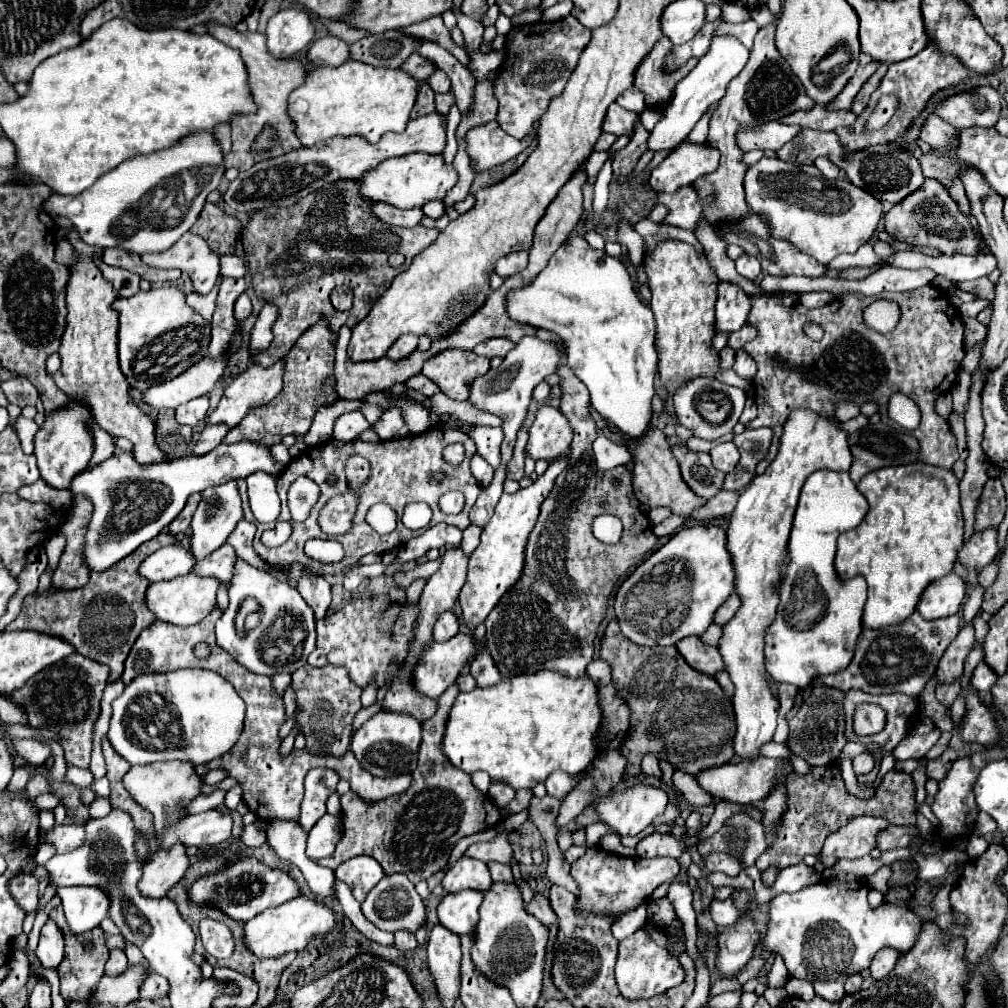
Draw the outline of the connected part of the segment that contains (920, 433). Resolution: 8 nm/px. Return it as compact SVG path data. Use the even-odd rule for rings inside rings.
M931 284L883 298L899 300L901 310L899 324L887 334L875 332L863 322L863 310L873 302L869 296L841 294L831 304L815 310L807 310L798 297L753 296L749 322L757 326L759 334L753 342L747 342L745 352L757 364L753 384L759 416L751 422L751 428L769 426L775 430L773 446L763 464L757 464L757 474L763 474L775 460L783 424L793 410L807 408L825 418L835 418L835 406L839 402L877 402L881 422L919 440L921 462L941 468L951 468L955 464L959 458L955 436L947 420L935 412L935 400L941 390L947 392L955 384L961 360L965 358L961 314L951 308L945 292ZM809 322L823 328L825 334L821 340L811 342L811 338L805 336L803 326ZM893 392L907 394L919 406L921 424L915 430L905 430L889 420L887 400Z

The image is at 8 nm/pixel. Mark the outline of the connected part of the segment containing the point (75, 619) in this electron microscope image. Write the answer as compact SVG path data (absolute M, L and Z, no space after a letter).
M159 534L147 546L139 546L131 558L123 558L111 566L111 570L103 570L103 574L91 574L87 586L77 590L55 590L47 588L43 594L29 594L23 602L21 614L11 622L5 630L35 630L41 634L51 634L71 642L75 652L109 666L107 682L115 682L123 674L123 662L135 644L141 630L151 626L155 618L151 616L145 604L145 590L149 582L139 576L139 564L153 554L155 550L175 544L175 538L169 534Z

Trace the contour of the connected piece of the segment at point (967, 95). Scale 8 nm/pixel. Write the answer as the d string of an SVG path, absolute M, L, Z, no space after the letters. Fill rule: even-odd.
M981 86L973 92L963 92L937 104L935 114L957 130L979 126L991 128L999 120L999 94L991 86Z

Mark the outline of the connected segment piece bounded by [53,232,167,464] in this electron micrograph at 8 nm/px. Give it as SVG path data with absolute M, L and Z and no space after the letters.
M77 232L69 234L69 242L81 254L79 264L71 268L71 280L67 282L67 328L61 340L61 370L53 374L55 384L75 402L91 410L91 418L111 436L129 438L135 444L133 456L137 462L163 462L165 454L155 444L155 420L145 416L137 404L129 398L129 384L119 370L117 358L117 312L111 310L111 304L117 300L117 292L103 278L101 270L91 262L93 254L101 256L101 248L91 248L85 244Z

